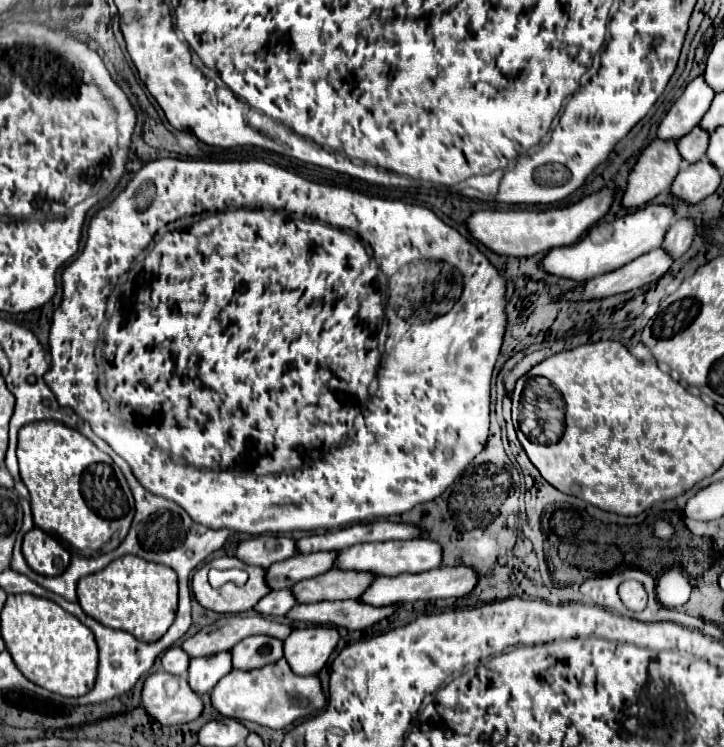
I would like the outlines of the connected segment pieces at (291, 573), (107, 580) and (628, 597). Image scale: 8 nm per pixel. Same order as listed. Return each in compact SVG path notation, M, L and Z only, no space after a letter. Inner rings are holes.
M332 552L296 554L284 562L276 562L270 568L266 568L264 580L270 586L270 590L292 588L300 580L328 572L328 566L332 566L332 558L336 558L336 554Z
M122 556L104 570L78 580L78 604L100 624L130 632L142 642L156 642L172 626L178 606L176 572L138 556Z
M626 580L618 586L618 594L620 594L620 600L624 602L624 606L632 612L640 612L644 610L646 602L648 602L648 596L646 596L646 590L644 586L640 586L640 582L636 580Z

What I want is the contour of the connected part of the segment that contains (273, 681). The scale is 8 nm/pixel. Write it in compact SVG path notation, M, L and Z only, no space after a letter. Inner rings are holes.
M284 658L280 662L274 662L272 666L250 670L248 674L236 674L232 670L228 676L224 676L216 684L210 698L212 698L212 706L226 718L250 720L274 730L286 728L296 720L308 718L326 706L326 698L324 698L318 676L292 674Z

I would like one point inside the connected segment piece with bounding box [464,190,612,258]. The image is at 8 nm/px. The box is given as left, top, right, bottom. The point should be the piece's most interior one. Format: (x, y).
(517, 233)

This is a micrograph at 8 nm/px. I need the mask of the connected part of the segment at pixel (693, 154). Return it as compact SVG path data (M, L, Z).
M698 126L696 130L692 130L692 134L686 134L678 142L678 152L682 160L686 160L688 164L700 162L706 156L706 148L708 148L708 134L704 134L704 130L700 130Z

